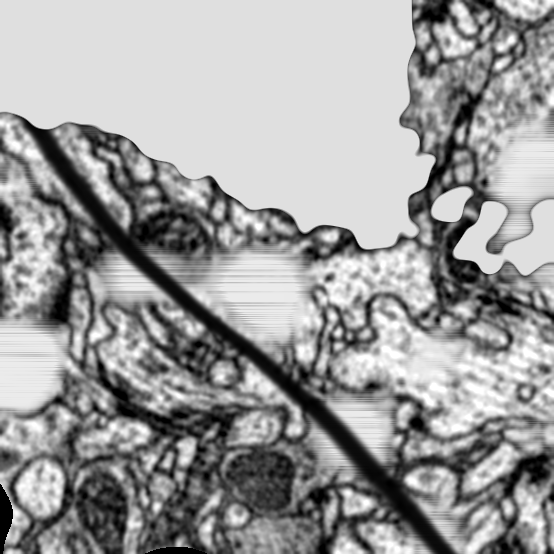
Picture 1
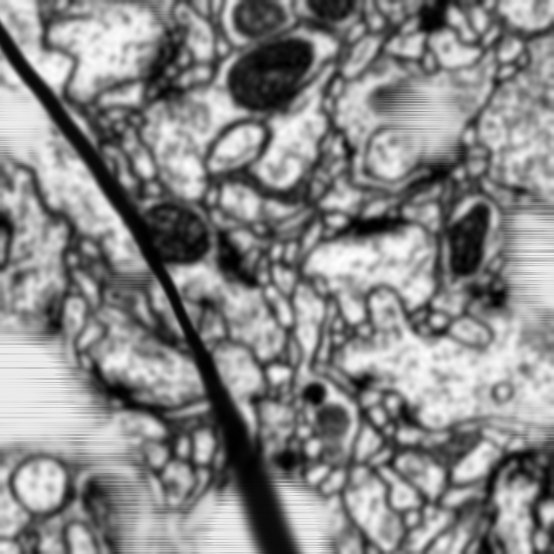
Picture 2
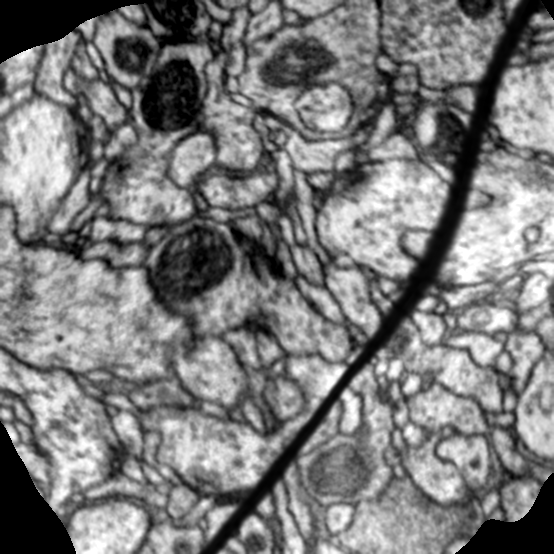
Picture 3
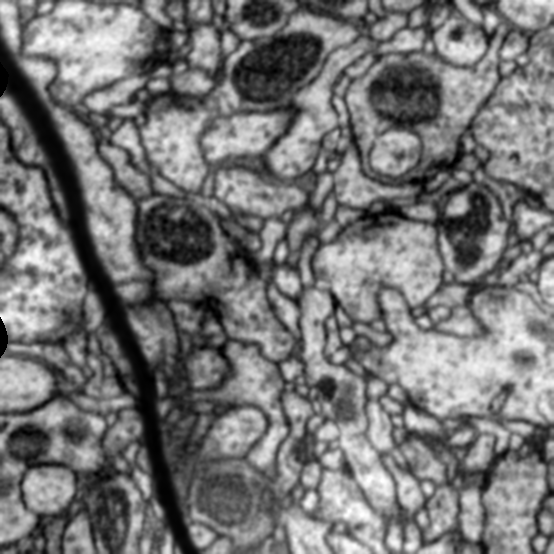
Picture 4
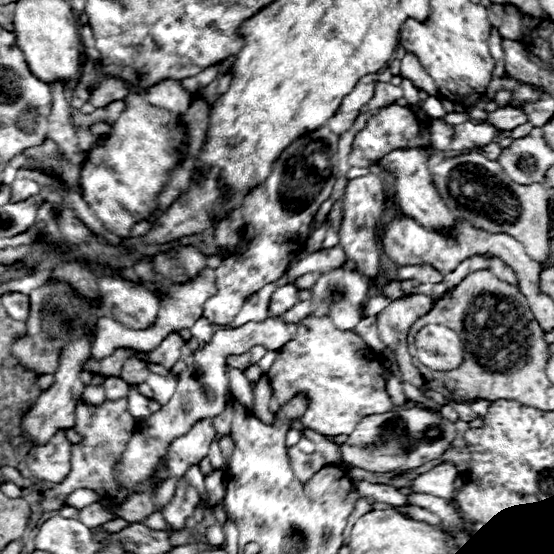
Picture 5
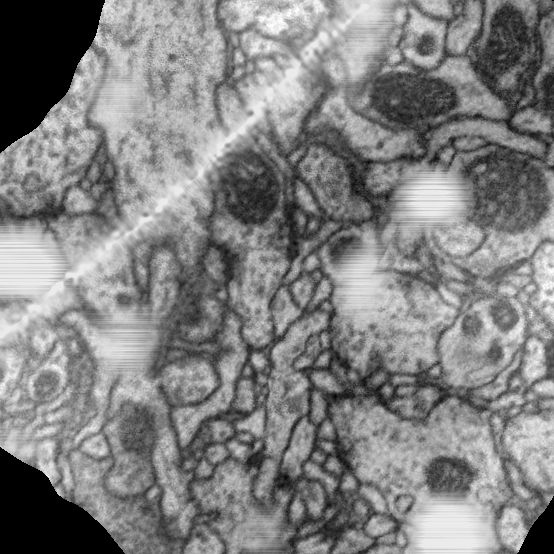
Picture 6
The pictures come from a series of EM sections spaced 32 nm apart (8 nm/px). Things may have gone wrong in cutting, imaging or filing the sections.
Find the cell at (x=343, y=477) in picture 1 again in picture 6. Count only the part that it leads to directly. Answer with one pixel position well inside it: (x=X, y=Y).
(x=216, y=454)

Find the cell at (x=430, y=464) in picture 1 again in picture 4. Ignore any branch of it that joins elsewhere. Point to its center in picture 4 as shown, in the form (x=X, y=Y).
(x=424, y=465)

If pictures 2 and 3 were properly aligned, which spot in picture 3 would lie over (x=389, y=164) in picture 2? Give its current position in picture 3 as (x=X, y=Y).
(x=327, y=117)

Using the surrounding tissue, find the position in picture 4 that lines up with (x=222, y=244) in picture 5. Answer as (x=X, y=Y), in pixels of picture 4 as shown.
(x=203, y=327)

